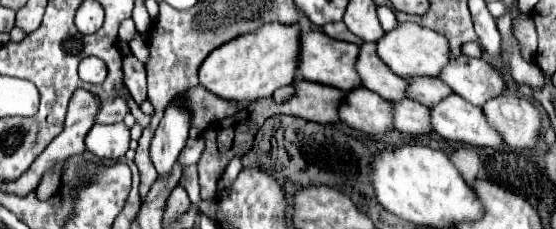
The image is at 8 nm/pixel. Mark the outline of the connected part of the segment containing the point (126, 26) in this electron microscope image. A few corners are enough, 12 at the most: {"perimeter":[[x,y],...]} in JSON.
{"perimeter":[[132,18],[120,24],[118,38],[128,42],[136,34]]}

